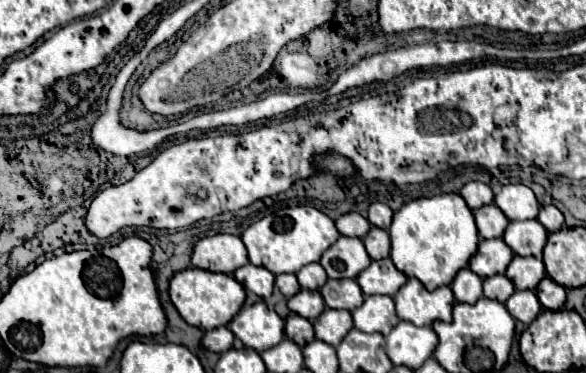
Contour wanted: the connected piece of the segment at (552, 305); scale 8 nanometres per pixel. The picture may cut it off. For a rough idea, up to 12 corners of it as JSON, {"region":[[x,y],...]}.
{"region":[[546,276],[536,296],[546,310],[560,310],[566,288]]}

